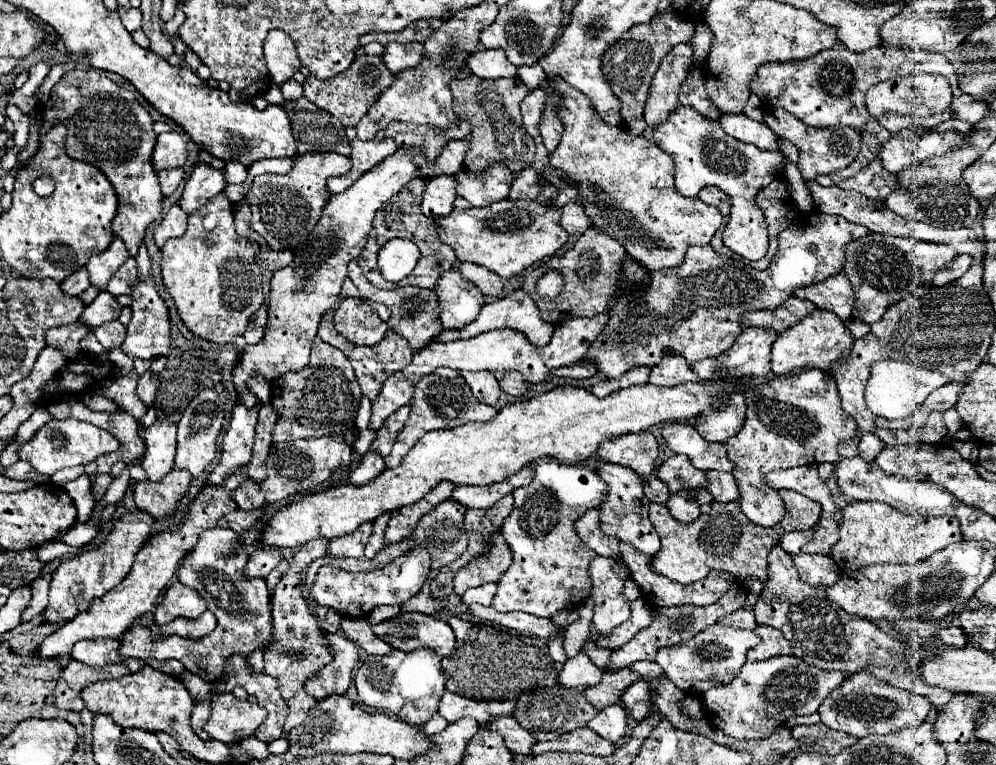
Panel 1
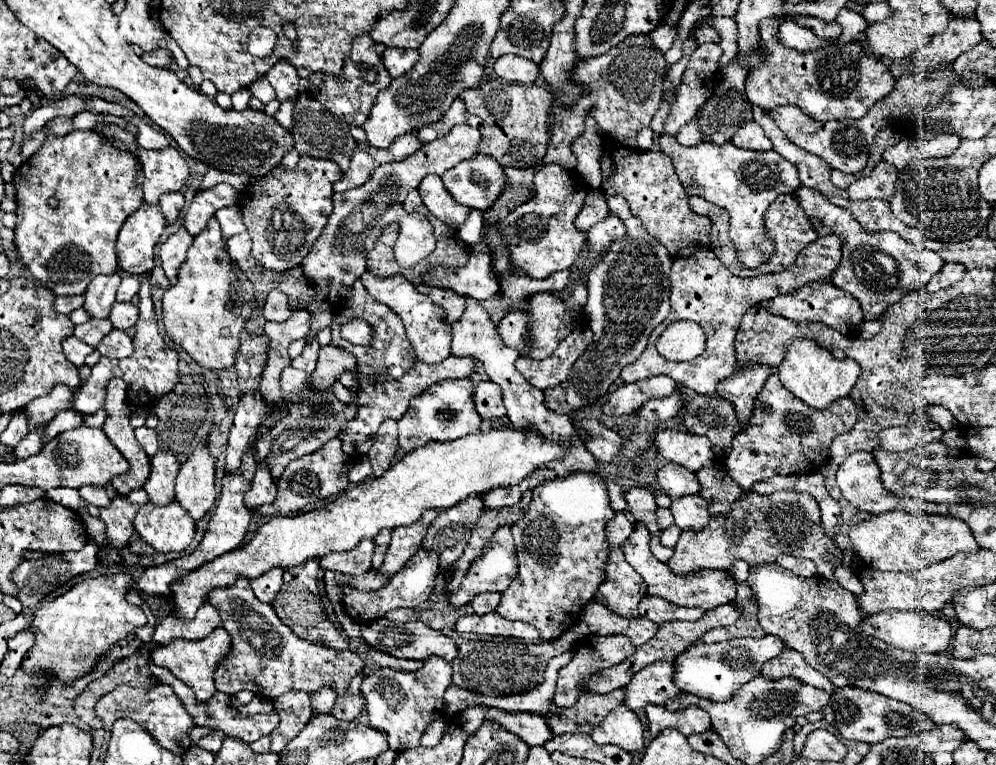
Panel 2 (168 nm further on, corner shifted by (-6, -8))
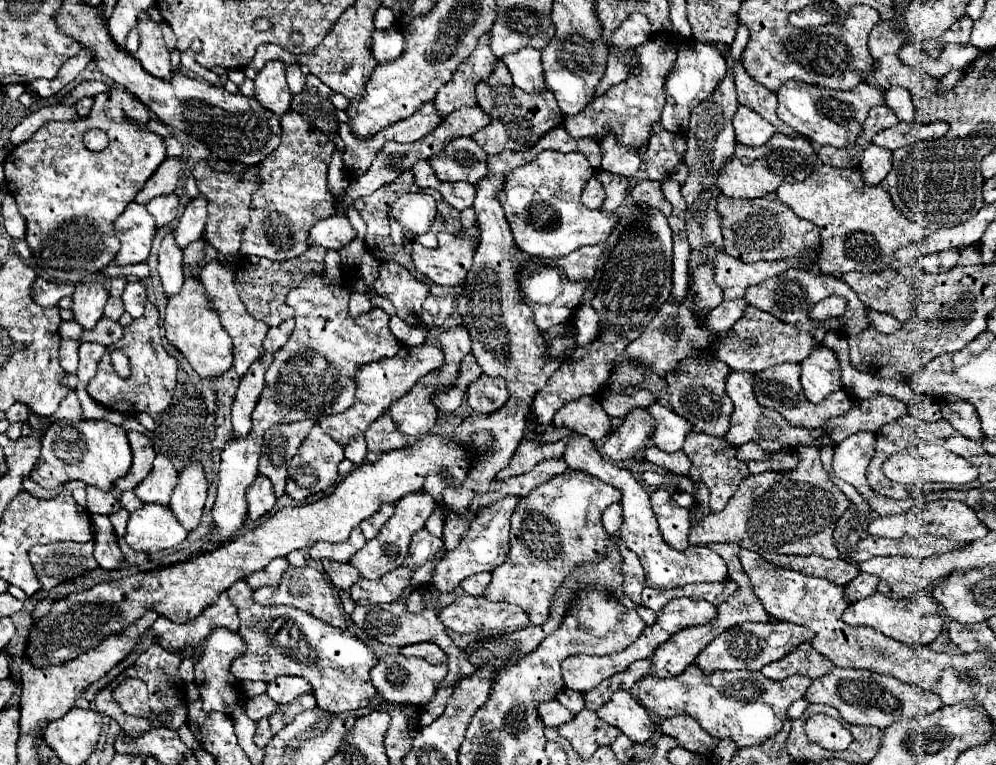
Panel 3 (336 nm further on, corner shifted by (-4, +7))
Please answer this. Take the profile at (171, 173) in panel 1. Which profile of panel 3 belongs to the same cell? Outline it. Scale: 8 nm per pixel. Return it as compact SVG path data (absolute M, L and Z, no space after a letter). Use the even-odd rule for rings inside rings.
M172 192L172 194L164 194L164 196L156 196L154 200L150 200L146 204L148 212L154 216L156 220L156 226L166 226L170 224L174 218L176 218L176 212L178 212L178 196Z

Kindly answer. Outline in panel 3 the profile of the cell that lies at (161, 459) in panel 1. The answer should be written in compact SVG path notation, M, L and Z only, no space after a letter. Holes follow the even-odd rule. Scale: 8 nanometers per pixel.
M156 454L154 468L150 474L134 488L136 496L142 498L142 502L158 502L158 504L168 504L170 494L178 482L178 470L174 468L172 460L164 454Z

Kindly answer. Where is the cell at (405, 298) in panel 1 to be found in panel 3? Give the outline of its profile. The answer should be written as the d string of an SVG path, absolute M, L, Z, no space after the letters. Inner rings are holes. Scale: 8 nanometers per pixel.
M382 262L374 290L394 304L396 314L406 324L426 330L426 324L422 322L422 304L428 296L428 286L416 280L404 266L398 262Z

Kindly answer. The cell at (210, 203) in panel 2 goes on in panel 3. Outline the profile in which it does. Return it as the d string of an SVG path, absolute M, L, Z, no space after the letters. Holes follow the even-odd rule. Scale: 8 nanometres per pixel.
M200 194L188 202L188 206L174 230L174 236L180 244L180 248L202 238L204 226L206 226L206 198Z

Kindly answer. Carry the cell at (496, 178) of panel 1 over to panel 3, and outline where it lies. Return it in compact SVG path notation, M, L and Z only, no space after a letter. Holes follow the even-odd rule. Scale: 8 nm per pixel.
M458 138L428 162L442 182L478 184L488 174L486 156L488 154L472 138Z

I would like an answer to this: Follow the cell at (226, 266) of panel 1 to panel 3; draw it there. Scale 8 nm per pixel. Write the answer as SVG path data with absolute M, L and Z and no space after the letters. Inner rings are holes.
M200 238L184 248L184 284L182 290L174 296L168 296L168 304L164 310L164 330L168 342L172 342L176 348L184 352L190 366L206 378L224 374L232 366L232 340L224 332L220 324L220 316L212 308L212 300L206 296L206 288L200 282L200 276L196 274L200 270L200 264L204 262L204 252L208 248L206 238Z

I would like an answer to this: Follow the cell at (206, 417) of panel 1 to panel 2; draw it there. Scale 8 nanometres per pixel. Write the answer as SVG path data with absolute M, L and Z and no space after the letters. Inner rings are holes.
M200 443L190 459L180 467L176 477L176 501L184 511L188 511L194 523L198 523L216 501L214 459L204 443Z

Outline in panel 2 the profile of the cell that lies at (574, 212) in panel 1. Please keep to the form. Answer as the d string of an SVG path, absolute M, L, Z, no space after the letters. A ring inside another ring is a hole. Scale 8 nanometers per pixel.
M590 191L586 195L586 203L584 203L580 215L576 217L576 227L580 231L588 231L592 225L600 223L608 213L610 213L610 209L604 201L602 191Z

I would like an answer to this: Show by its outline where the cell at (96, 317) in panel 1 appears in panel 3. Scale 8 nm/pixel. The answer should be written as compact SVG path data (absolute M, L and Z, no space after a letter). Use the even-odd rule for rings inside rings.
M128 282L122 294L124 310L132 316L138 318L144 312L144 300L146 300L146 288L140 282Z

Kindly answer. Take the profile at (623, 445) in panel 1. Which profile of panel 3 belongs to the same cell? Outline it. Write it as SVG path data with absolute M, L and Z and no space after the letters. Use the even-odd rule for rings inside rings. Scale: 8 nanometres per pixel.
M582 396L562 406L552 422L556 426L568 426L590 440L602 440L610 434L610 416L602 410L594 396Z

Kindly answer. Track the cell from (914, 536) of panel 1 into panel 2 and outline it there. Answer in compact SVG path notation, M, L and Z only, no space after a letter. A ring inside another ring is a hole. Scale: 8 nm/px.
M882 513L854 525L850 531L850 539L864 567L880 571L916 571L932 563L944 561L948 557L954 557L960 551L974 553L980 549L970 527L962 519L930 513Z

